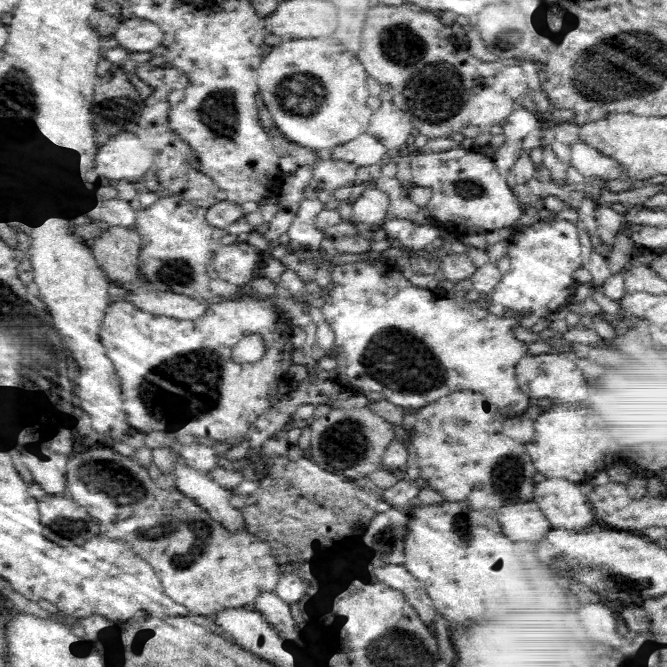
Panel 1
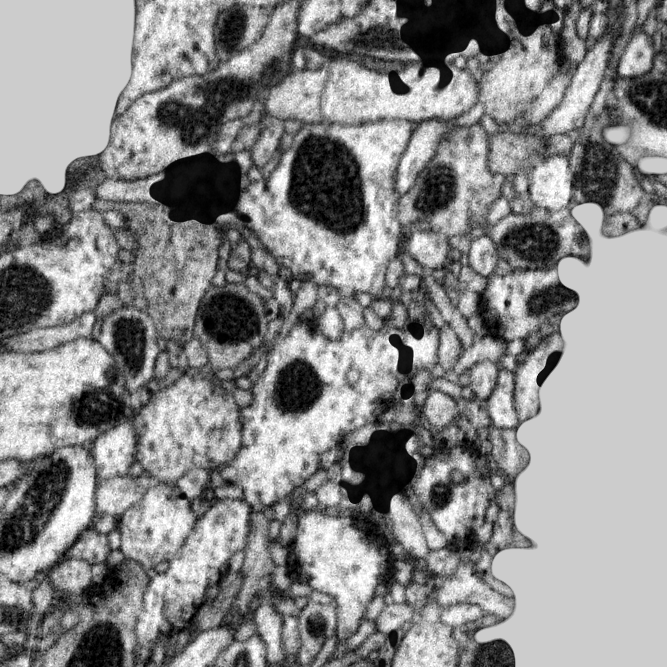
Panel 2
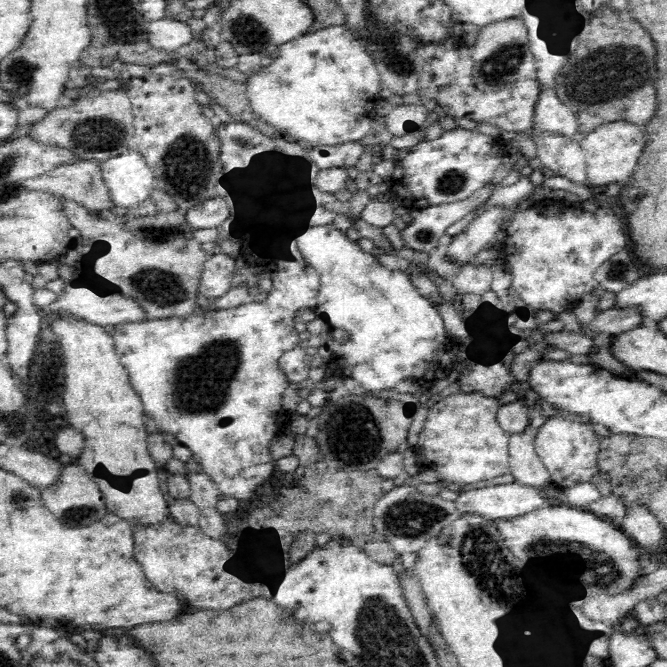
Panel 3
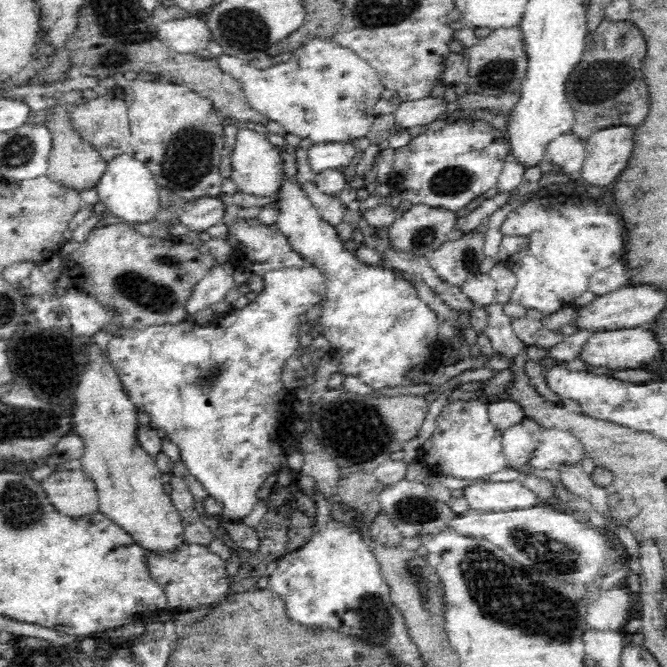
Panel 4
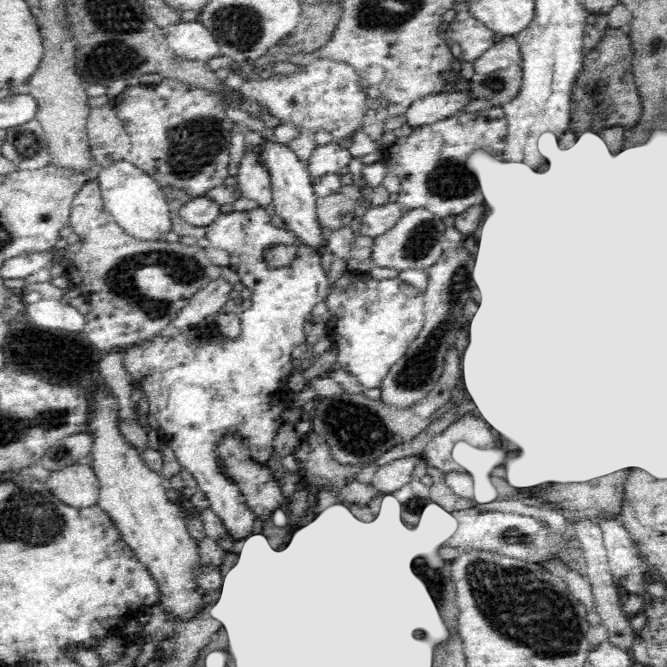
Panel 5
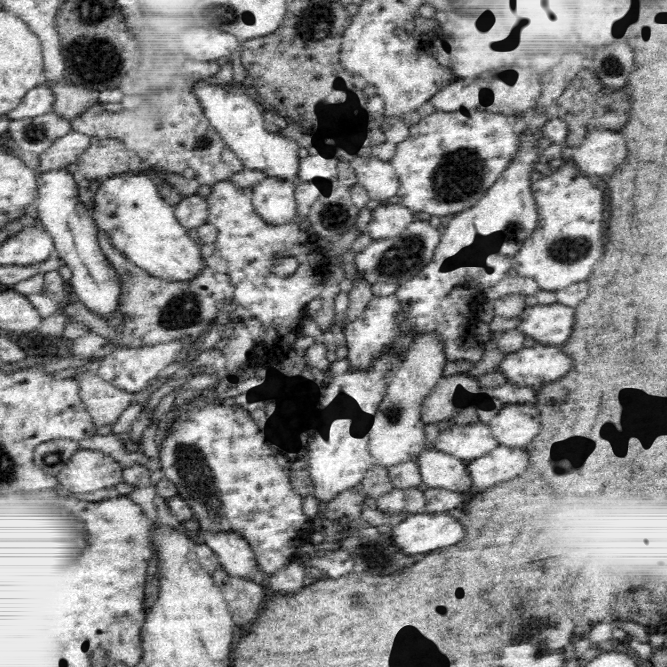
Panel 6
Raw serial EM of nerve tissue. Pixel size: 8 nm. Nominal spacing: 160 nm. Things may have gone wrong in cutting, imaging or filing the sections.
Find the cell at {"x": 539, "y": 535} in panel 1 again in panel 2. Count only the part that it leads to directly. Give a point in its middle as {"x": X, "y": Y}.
{"x": 112, "y": 454}

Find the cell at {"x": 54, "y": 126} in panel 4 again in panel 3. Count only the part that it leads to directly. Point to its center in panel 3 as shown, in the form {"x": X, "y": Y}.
{"x": 83, "y": 182}

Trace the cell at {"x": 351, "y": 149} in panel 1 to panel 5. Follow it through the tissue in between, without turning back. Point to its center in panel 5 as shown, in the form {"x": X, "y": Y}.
{"x": 328, "y": 159}

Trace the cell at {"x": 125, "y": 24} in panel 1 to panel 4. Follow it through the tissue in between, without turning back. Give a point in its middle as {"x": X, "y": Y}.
{"x": 190, "y": 35}

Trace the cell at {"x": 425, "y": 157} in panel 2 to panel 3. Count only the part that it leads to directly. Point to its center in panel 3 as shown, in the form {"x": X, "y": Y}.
{"x": 86, "y": 302}

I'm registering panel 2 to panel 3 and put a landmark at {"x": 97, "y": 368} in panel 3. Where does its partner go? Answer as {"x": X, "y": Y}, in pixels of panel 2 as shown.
{"x": 370, "y": 97}

